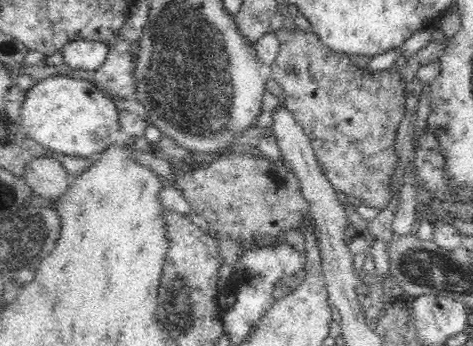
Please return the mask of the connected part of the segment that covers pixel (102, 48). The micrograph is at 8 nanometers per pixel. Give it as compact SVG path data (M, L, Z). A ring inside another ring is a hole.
M72 40L61 49L64 63L71 69L92 71L98 69L107 60L109 45L104 41Z

